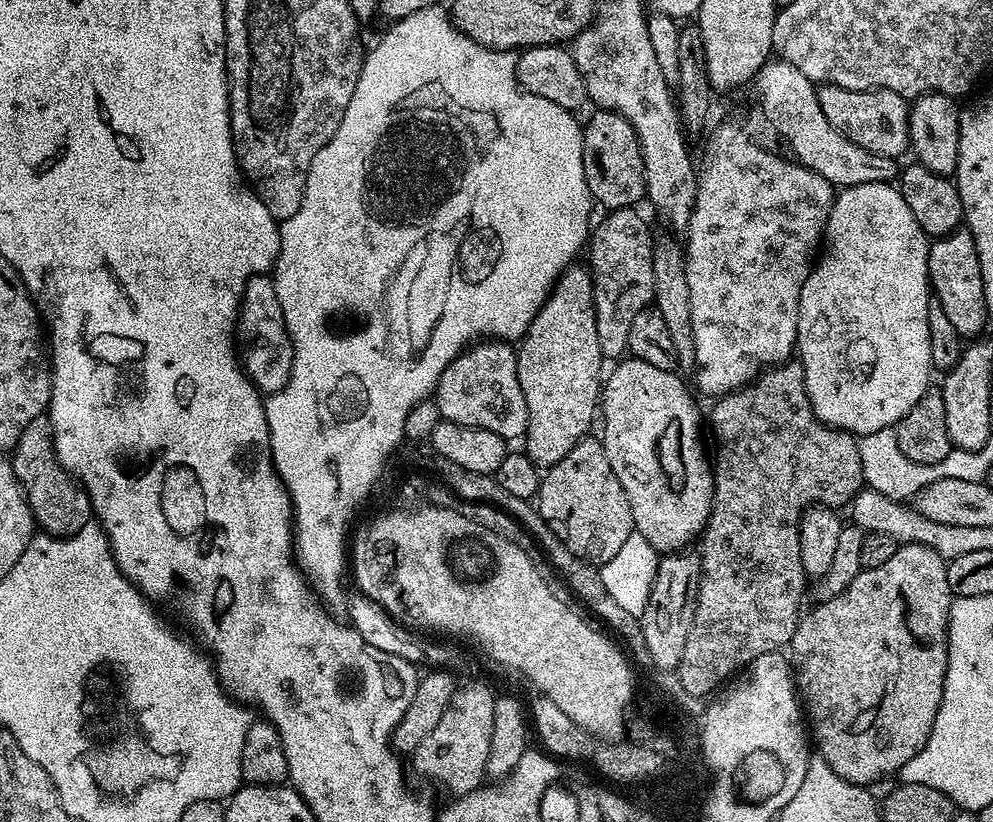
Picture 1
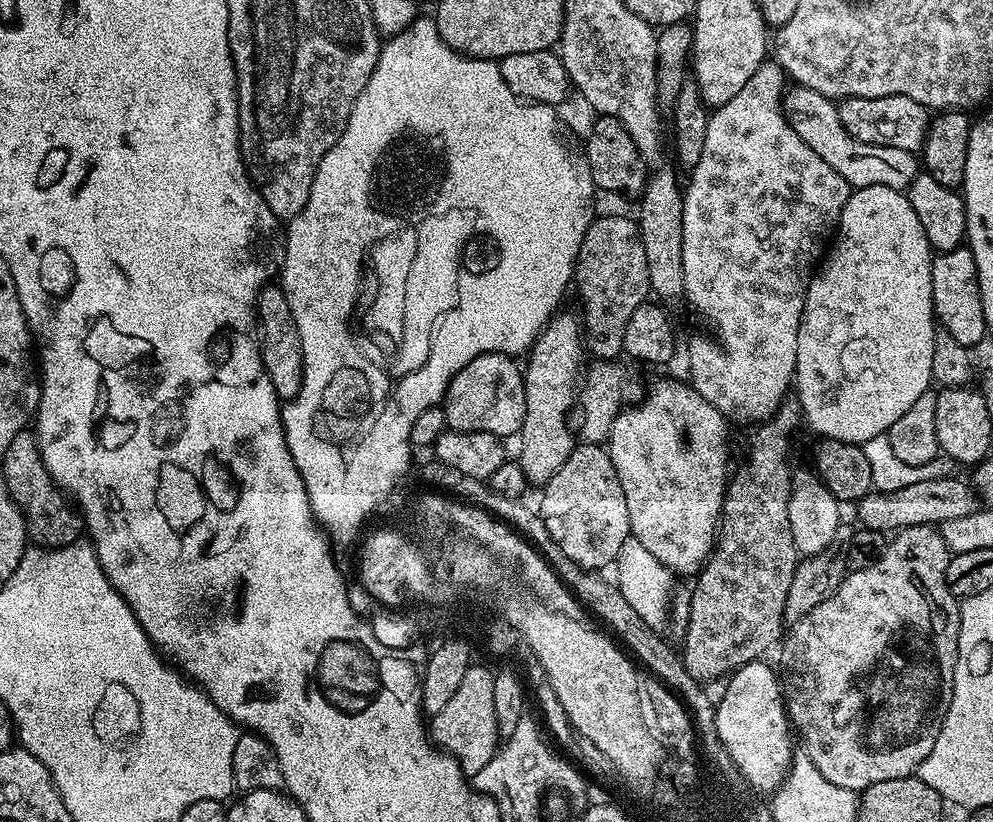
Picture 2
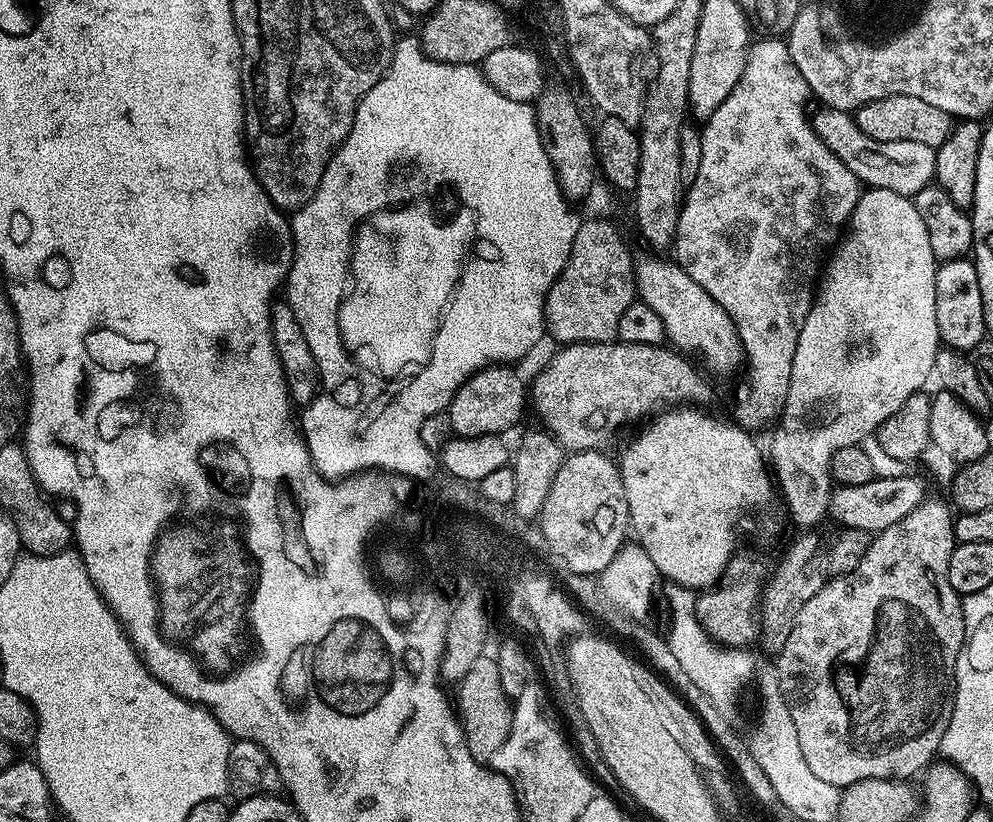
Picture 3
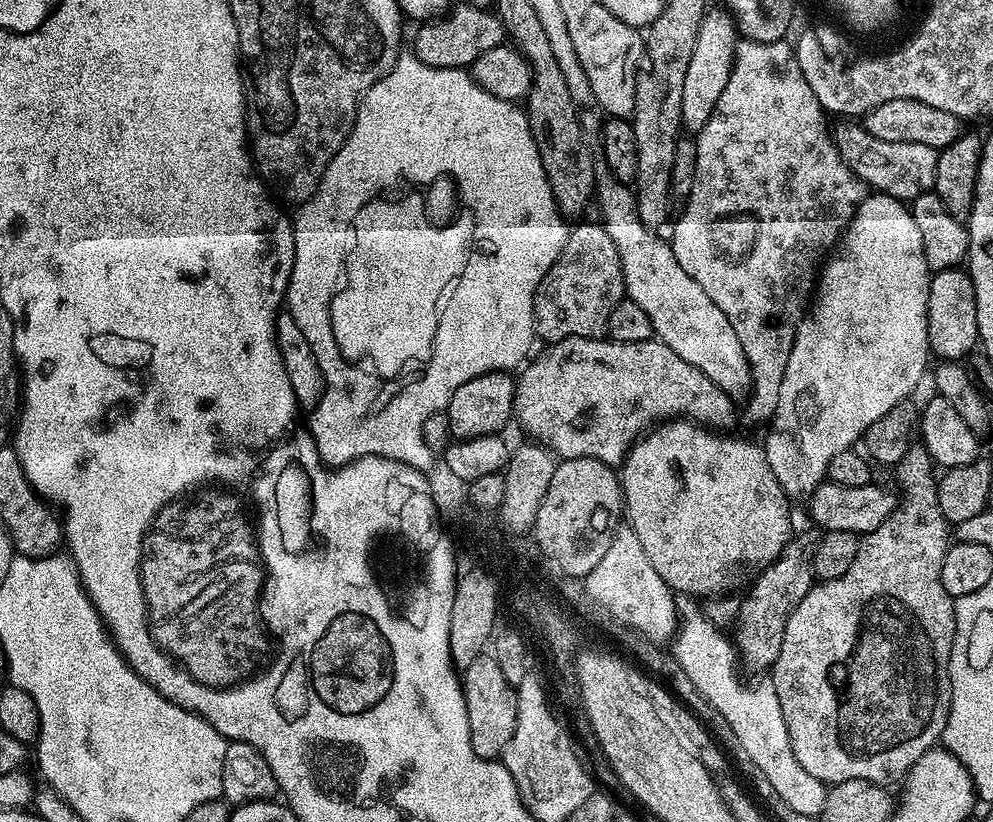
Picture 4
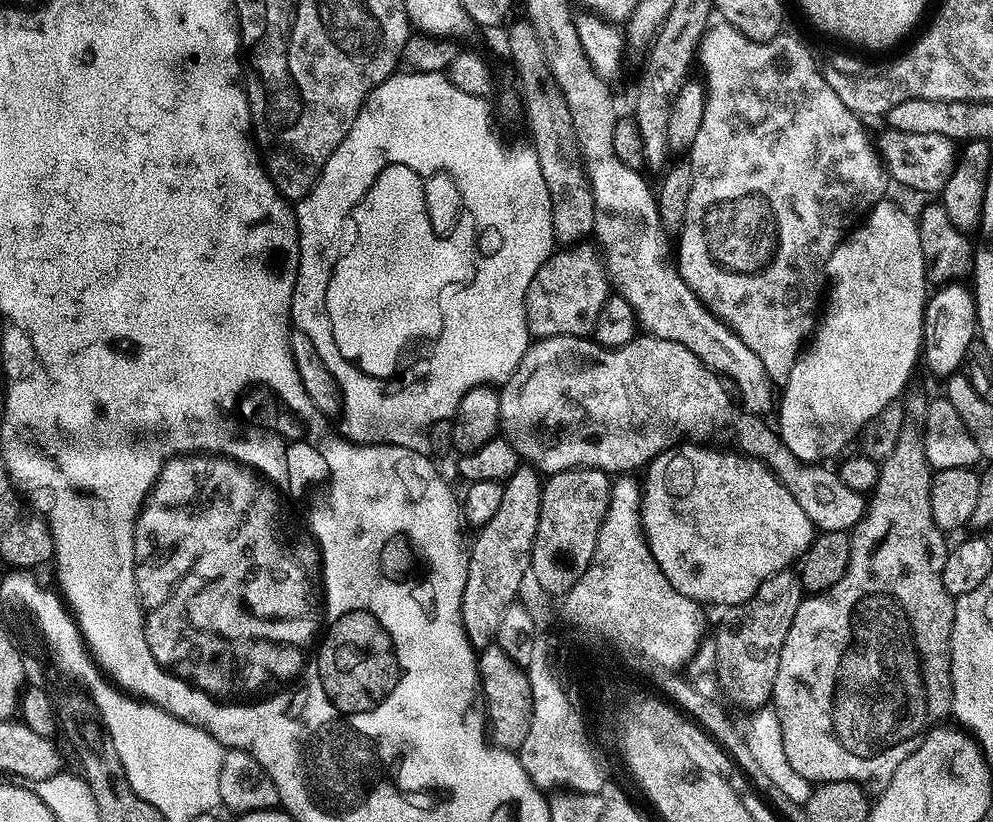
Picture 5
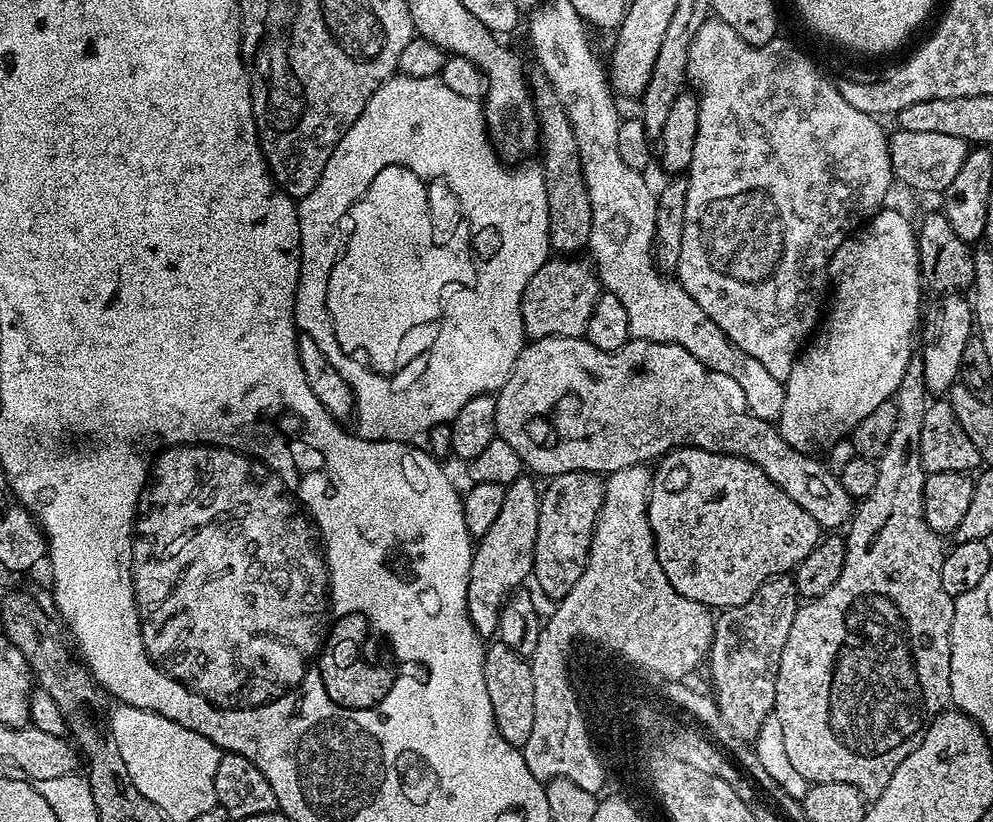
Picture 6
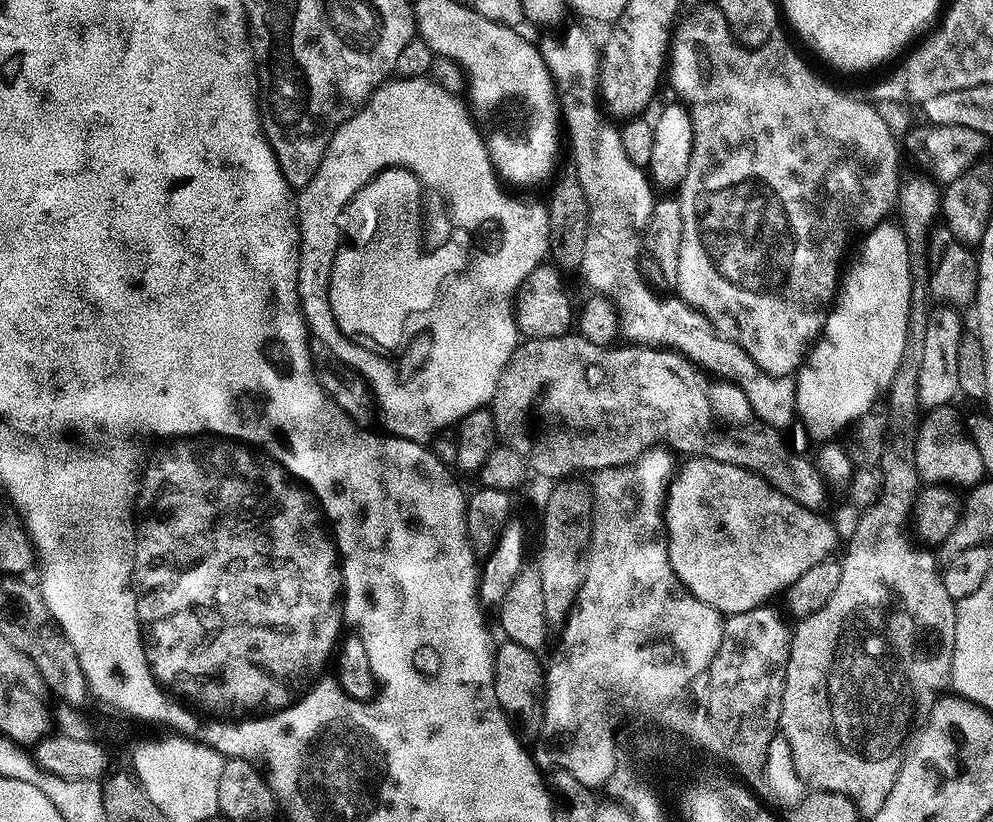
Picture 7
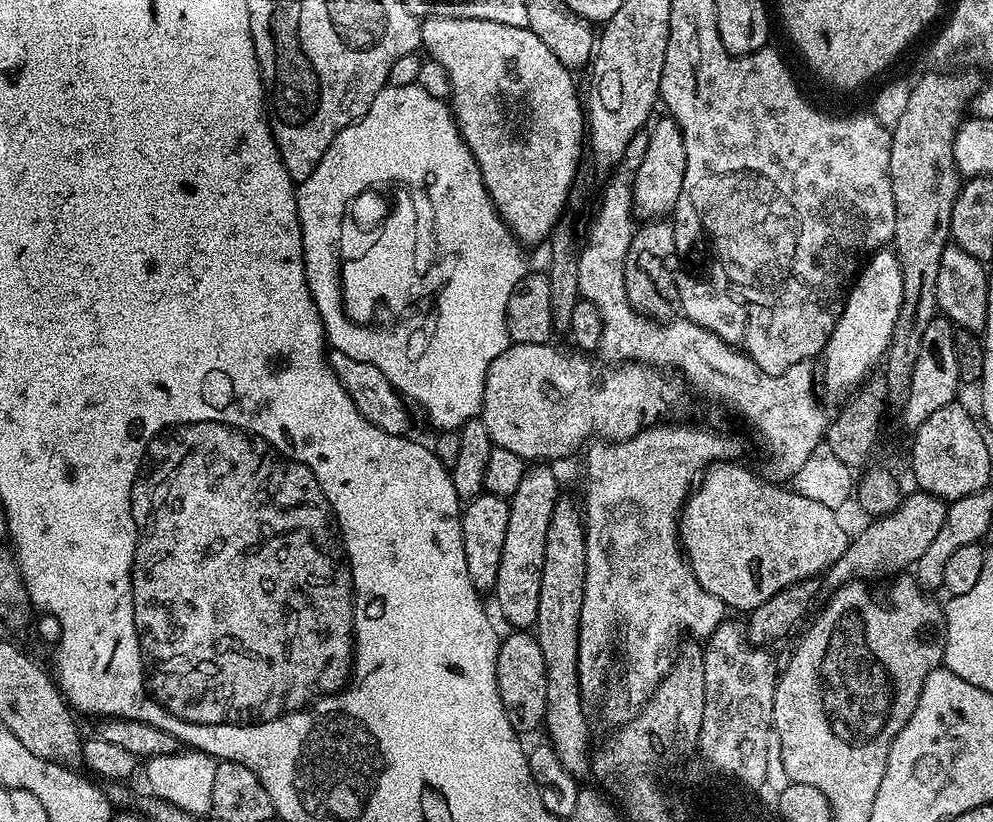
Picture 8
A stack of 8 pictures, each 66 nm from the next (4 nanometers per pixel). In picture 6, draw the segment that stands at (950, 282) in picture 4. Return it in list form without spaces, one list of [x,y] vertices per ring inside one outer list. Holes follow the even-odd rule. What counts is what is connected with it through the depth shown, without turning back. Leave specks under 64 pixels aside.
[[[940,294],[932,305],[927,305],[918,332],[918,355],[924,367],[924,382],[929,393],[944,394],[960,378],[962,349],[974,334],[974,308],[960,294]],[[940,392],[940,393],[936,393]]]

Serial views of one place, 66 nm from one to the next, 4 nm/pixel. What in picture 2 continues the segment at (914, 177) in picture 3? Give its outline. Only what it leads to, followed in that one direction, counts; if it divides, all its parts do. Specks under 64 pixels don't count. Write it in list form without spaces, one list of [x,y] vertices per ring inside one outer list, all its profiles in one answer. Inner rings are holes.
[[[792,86],[785,91],[782,101],[784,116],[788,125],[796,131],[798,138],[822,158],[822,162],[832,166],[853,189],[866,186],[890,186],[901,190],[907,189],[908,183],[918,174],[918,160],[906,150],[898,150],[894,146],[870,146],[866,142],[858,142],[844,129],[840,121],[837,105],[828,97],[818,94],[818,90],[810,90]]]

